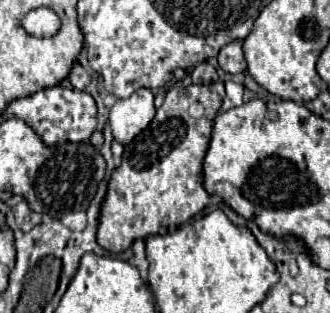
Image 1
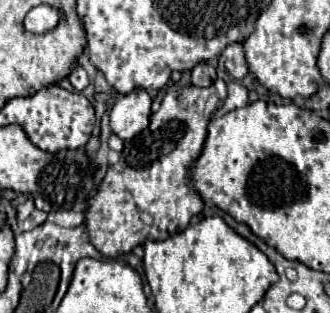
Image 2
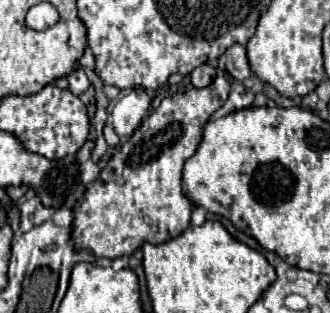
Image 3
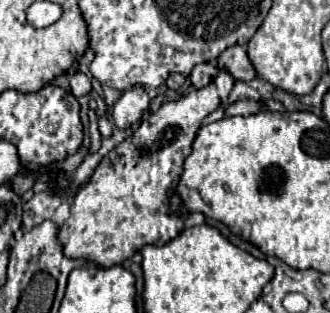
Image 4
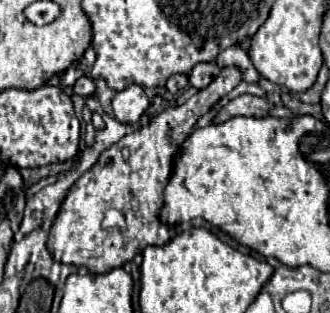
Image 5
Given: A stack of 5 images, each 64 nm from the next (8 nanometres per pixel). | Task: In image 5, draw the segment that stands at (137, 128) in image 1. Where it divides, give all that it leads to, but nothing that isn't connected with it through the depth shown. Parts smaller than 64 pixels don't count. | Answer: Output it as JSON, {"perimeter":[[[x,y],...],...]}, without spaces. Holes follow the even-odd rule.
{"perimeter":[[[132,84],[126,90],[118,92],[116,98],[112,100],[114,116],[122,124],[134,124],[134,122],[138,122],[140,116],[146,112],[149,104],[149,97],[142,90],[142,86],[138,86],[138,84]]]}

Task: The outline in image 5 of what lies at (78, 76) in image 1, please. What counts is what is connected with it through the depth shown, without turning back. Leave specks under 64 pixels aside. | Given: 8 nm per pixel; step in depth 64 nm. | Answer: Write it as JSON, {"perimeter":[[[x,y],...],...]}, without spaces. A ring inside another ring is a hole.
{"perimeter":[[[80,76],[80,78],[76,80],[76,84],[72,86],[72,90],[74,90],[74,94],[78,94],[78,96],[92,96],[94,90],[96,90],[96,86],[94,86],[94,80],[92,80],[92,78]]]}

